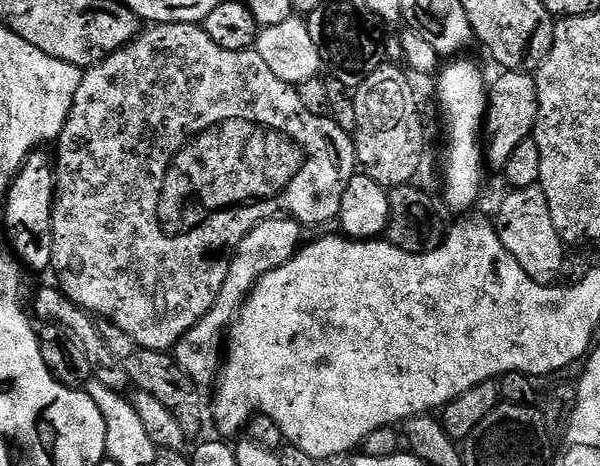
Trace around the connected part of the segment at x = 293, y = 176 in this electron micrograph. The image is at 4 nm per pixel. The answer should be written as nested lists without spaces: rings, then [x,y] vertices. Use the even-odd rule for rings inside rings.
[[[155,24],[147,27],[137,39],[130,44],[125,44],[118,52],[112,53],[107,60],[92,68],[85,69],[80,82],[80,90],[76,90],[76,98],[72,102],[72,110],[66,119],[64,130],[59,134],[56,147],[58,147],[58,160],[54,164],[54,217],[52,218],[52,230],[54,231],[54,241],[52,242],[52,272],[58,275],[57,283],[60,291],[66,295],[74,304],[78,304],[87,312],[102,320],[111,320],[128,338],[140,342],[140,346],[151,348],[157,352],[165,352],[173,349],[178,343],[178,339],[216,302],[216,294],[220,294],[220,286],[224,286],[224,278],[228,278],[230,260],[234,256],[234,251],[240,246],[240,242],[249,232],[260,222],[271,220],[273,216],[288,216],[291,220],[298,221],[303,226],[309,224],[326,224],[337,221],[340,214],[340,202],[344,202],[344,190],[348,190],[348,182],[359,171],[358,149],[354,146],[354,138],[351,133],[345,132],[340,125],[331,120],[329,116],[317,116],[308,114],[300,103],[298,90],[295,85],[284,82],[268,70],[268,62],[260,58],[256,50],[249,52],[237,52],[236,50],[224,50],[224,46],[216,46],[212,38],[197,24]],[[234,116],[246,116],[250,120],[260,120],[264,126],[270,126],[270,134],[258,134],[258,140],[262,142],[262,150],[258,156],[232,156],[232,150],[218,150],[214,158],[206,156],[206,166],[204,166],[204,178],[200,178],[200,192],[196,192],[196,208],[192,208],[192,216],[188,216],[186,226],[178,224],[174,232],[166,228],[164,222],[160,222],[160,214],[156,214],[156,198],[158,198],[158,188],[160,188],[160,176],[174,154],[174,150],[182,144],[182,140],[196,132],[202,130],[208,124],[214,124],[224,118],[234,118]]]

